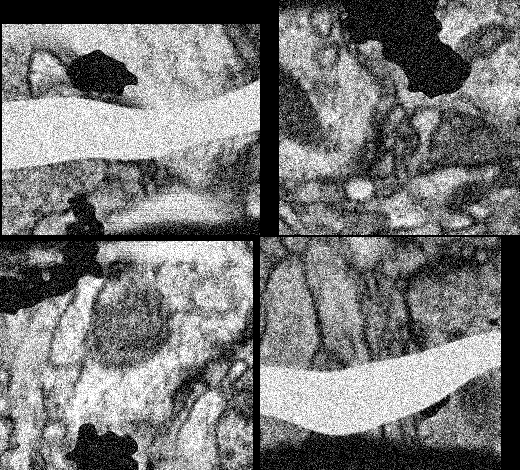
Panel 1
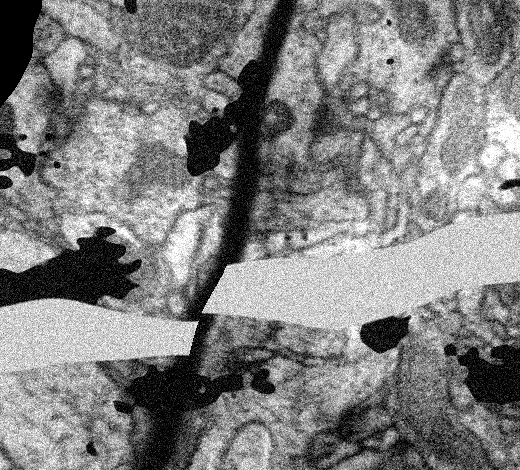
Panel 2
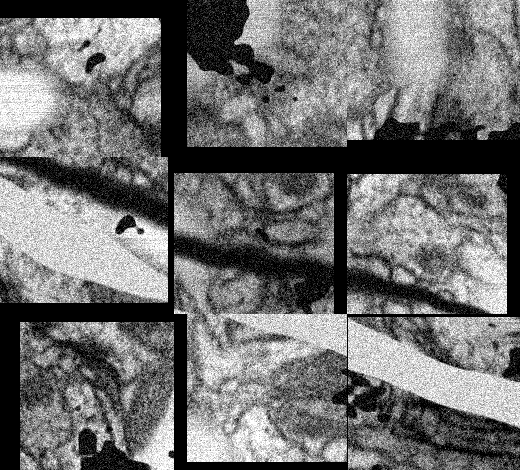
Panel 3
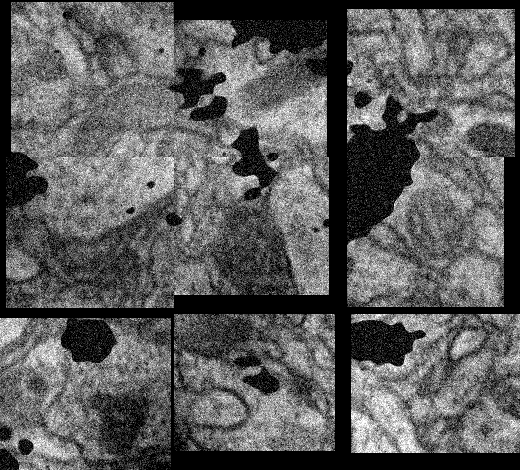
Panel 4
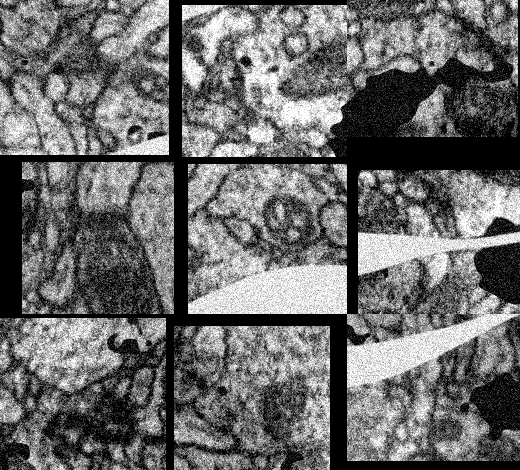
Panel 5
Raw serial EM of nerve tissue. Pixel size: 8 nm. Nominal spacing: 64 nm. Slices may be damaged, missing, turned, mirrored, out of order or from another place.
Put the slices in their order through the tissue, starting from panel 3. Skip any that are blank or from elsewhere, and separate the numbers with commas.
3, 1, 5, 4, 2

